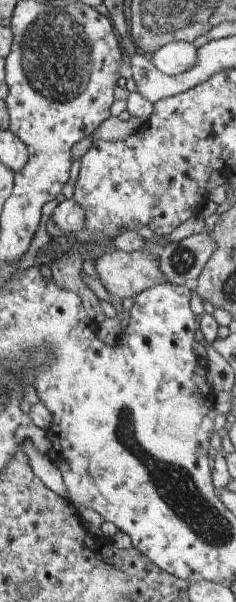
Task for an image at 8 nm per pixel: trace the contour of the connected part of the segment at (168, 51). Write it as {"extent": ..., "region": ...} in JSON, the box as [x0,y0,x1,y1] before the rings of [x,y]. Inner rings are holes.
{"extent":[151,41,196,75],"region":[[[186,41],[166,43],[151,55],[154,68],[165,75],[182,74],[196,62],[196,48]]]}

